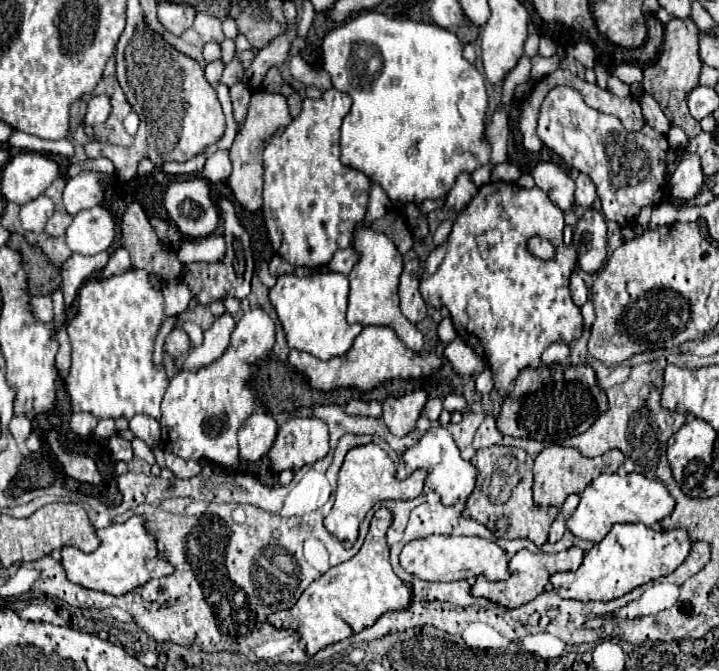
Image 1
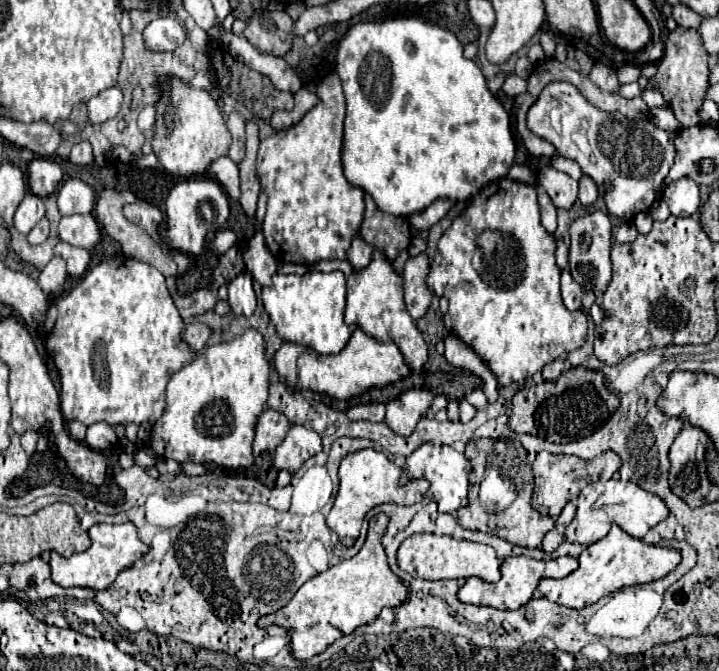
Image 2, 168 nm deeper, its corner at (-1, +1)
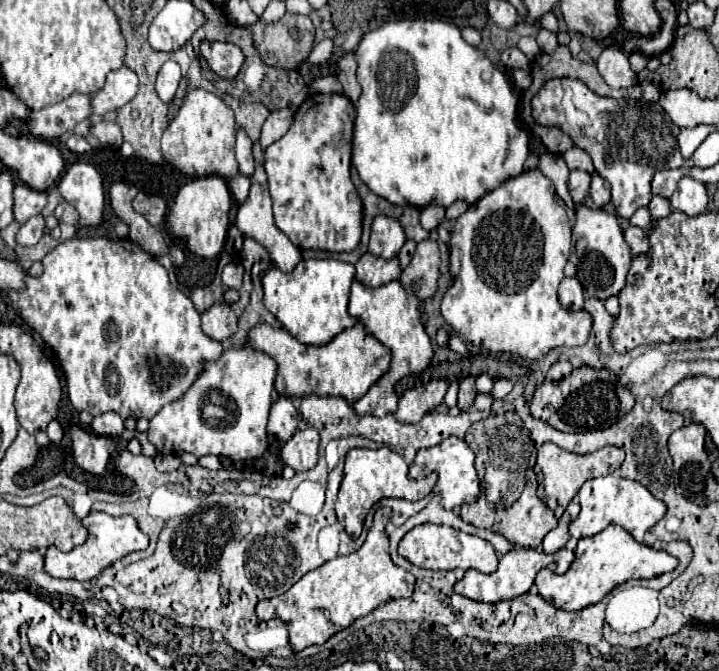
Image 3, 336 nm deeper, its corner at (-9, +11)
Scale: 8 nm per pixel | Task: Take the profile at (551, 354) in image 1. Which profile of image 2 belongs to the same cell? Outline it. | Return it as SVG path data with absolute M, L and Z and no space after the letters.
M554 359L554 361L544 365L542 375L544 375L544 379L556 379L564 371L564 367L566 367L566 363L562 359Z

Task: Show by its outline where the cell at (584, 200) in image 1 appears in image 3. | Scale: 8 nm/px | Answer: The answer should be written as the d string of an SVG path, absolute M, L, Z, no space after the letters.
M600 175L592 177L590 197L592 197L592 201L594 201L596 207L604 207L610 201L610 185Z

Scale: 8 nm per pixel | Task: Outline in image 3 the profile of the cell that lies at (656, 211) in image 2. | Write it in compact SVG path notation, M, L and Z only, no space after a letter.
M652 197L652 201L648 203L648 211L650 211L650 223L656 223L668 217L668 201L664 201L664 197Z

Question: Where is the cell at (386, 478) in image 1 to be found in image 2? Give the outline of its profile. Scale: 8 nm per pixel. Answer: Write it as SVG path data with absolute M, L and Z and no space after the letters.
M362 449L360 451L360 463L354 465L354 467L350 463L350 453L342 459L340 469L338 469L340 489L338 489L334 507L326 517L326 523L338 535L338 539L344 547L352 547L356 543L364 515L372 507L382 505L382 503L398 503L398 505L406 503L404 491L398 483L400 473L402 473L402 469L398 465L394 465L392 461L388 461L388 457L382 451L376 451L376 449Z

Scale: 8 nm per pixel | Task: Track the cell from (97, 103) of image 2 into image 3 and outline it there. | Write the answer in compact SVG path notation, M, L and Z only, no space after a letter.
M122 65L120 69L110 71L104 87L92 95L92 113L102 117L124 107L136 95L138 85L138 75L132 69Z

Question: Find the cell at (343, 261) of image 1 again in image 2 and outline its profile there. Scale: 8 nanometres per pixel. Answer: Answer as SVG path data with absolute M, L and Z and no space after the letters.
M356 233L354 239L352 239L350 249L346 251L346 259L350 261L350 265L352 265L356 271L360 271L360 269L364 269L364 267L370 263L372 251L374 251L374 247L368 245L368 243L362 239L360 233Z

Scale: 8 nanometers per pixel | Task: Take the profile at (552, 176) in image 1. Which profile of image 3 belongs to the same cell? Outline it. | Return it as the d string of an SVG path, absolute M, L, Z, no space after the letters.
M570 171L570 179L568 179L568 191L574 199L576 205L580 205L584 201L584 197L588 195L590 189L590 173L586 171Z

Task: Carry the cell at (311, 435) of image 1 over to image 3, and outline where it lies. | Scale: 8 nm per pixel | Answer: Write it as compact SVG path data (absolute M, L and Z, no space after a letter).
M302 425L282 449L282 461L296 473L308 471L318 461L320 435L312 425Z

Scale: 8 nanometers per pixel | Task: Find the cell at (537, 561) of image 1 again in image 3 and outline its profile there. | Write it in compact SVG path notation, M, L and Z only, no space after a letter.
M516 547L512 551L508 551L506 555L500 557L500 563L498 563L498 569L490 575L484 575L476 569L468 569L464 573L464 577L460 581L456 581L454 585L454 591L472 599L472 601L482 601L482 603L496 603L496 601L502 601L502 599L516 599L524 593L528 593L528 589L532 587L534 583L534 577L540 569L552 565L554 567L554 573L566 573L568 571L568 565L572 563L572 557L574 553L568 551L568 549L560 549L552 555L546 555L544 551L538 551L538 549L524 549L524 547Z

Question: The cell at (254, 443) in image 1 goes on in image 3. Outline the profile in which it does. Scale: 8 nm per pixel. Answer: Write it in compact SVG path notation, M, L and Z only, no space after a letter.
M280 397L270 409L268 431L278 439L288 441L288 437L292 437L292 433L298 429L298 423L300 423L300 411L294 405L294 401L288 397Z

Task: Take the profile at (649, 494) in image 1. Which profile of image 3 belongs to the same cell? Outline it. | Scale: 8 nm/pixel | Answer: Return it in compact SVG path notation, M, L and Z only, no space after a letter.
M614 475L588 479L580 487L578 499L580 499L582 509L580 509L580 515L570 525L570 535L574 539L596 535L614 523L614 525L620 525L622 529L626 529L636 541L642 541L644 533L648 529L652 529L666 513L666 505L662 501L658 501L656 497L652 497L652 493L648 493L648 489L644 489L644 485L640 485L638 481L632 481L632 479L614 477Z

